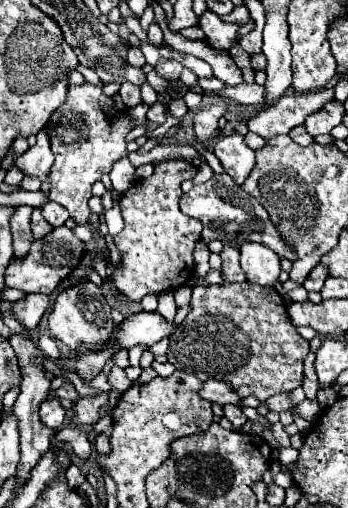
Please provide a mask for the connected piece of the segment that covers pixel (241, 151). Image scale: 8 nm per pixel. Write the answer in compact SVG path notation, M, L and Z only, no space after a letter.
M242 134L222 136L214 144L214 154L222 162L226 174L236 184L242 184L244 178L248 178L248 174L252 172L252 166L254 166L254 150L248 148L248 144L244 142L244 136Z

